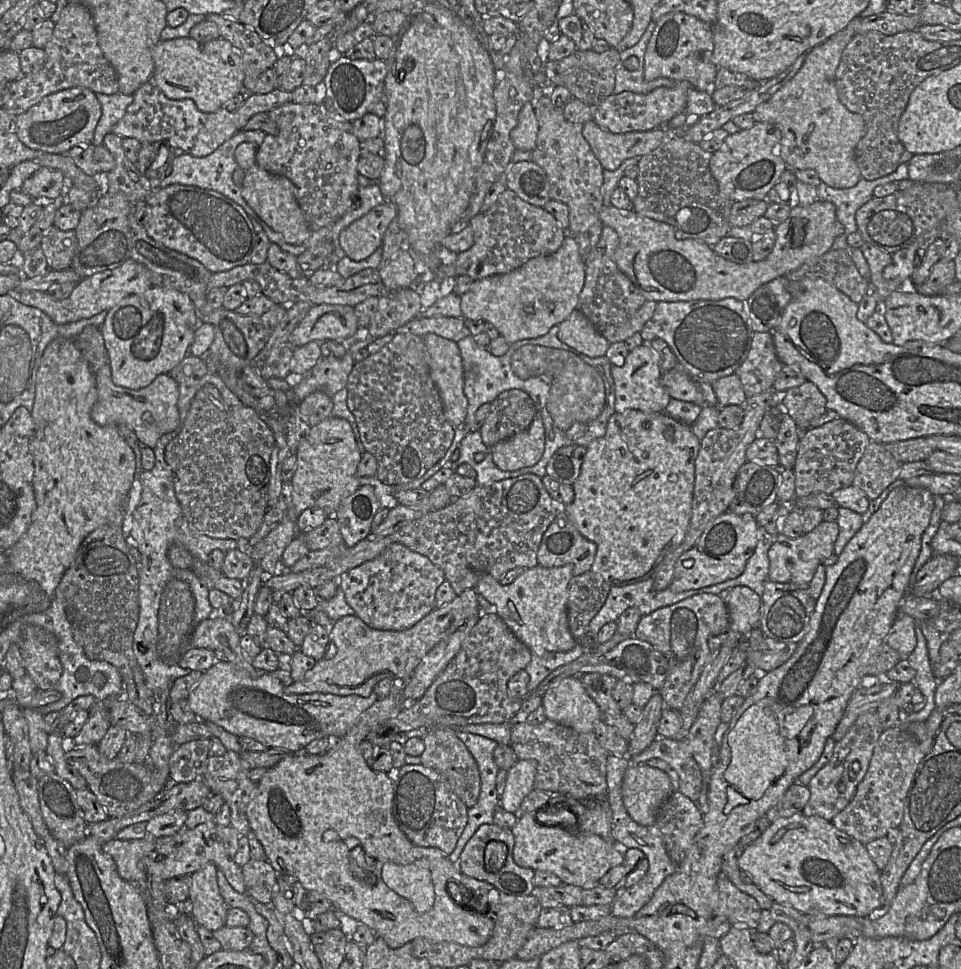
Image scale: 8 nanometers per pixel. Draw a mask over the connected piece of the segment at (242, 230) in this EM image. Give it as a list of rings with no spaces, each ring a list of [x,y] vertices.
[[[172,184],[153,188],[146,198],[142,224],[152,239],[198,260],[210,272],[224,272],[250,262],[257,233],[250,216],[223,194],[197,186]]]

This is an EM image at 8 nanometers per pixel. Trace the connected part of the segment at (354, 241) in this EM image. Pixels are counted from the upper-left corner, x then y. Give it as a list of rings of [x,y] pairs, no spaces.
[[[385,201],[353,221],[339,235],[339,244],[345,255],[353,261],[368,258],[382,245],[384,234],[396,216],[396,205]]]

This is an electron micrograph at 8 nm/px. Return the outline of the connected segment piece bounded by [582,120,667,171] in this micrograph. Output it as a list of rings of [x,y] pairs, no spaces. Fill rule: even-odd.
[[[593,120],[583,124],[582,134],[602,167],[610,171],[616,170],[628,158],[650,153],[667,139],[664,128],[612,133],[601,129]]]

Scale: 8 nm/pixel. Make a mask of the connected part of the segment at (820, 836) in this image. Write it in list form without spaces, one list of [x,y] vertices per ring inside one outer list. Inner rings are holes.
[[[800,812],[776,819],[757,840],[745,846],[738,864],[774,902],[791,906],[805,915],[867,917],[877,914],[882,908],[881,870],[870,857],[865,845],[820,816],[806,816]]]

